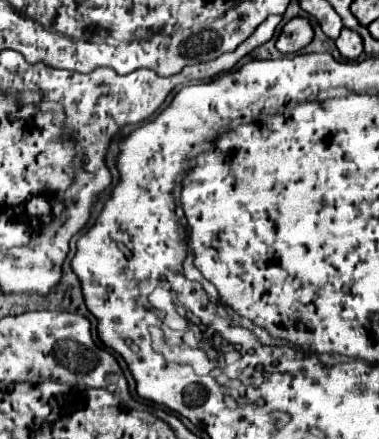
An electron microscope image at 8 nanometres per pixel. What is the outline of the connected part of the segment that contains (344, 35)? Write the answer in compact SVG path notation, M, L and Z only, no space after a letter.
M347 28L341 30L339 38L335 40L335 46L337 46L339 54L347 60L357 60L363 54L363 42L359 40L359 34L351 32Z

